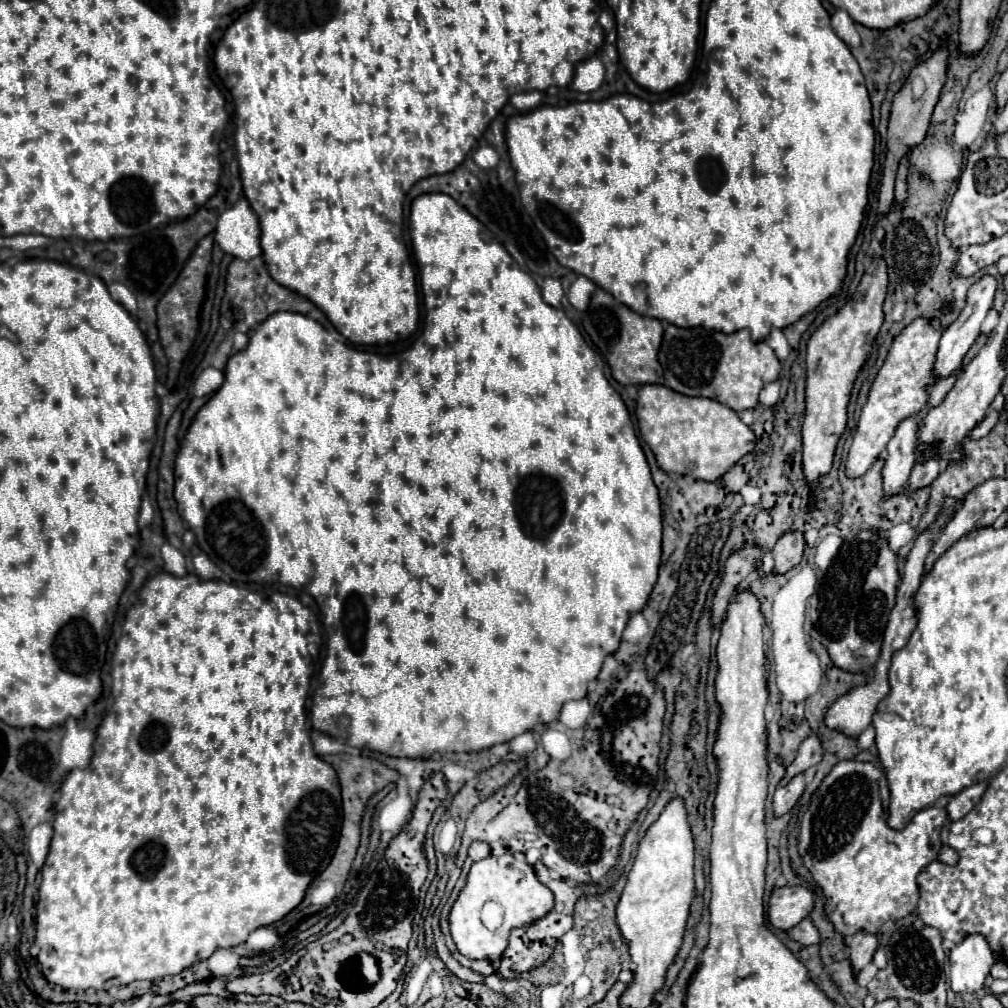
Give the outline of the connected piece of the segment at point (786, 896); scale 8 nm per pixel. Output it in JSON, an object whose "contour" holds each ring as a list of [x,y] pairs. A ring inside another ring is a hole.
{"contour":[[[803,886],[773,888],[769,898],[769,922],[777,930],[797,926],[813,910],[813,894]]]}

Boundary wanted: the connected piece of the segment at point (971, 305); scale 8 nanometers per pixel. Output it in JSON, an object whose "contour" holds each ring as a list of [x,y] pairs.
{"contour":[[[985,276],[981,278],[977,284],[973,284],[969,288],[969,294],[967,294],[967,304],[963,308],[963,312],[959,314],[959,320],[955,320],[941,336],[941,342],[939,342],[939,350],[937,350],[937,356],[935,356],[935,364],[933,364],[933,378],[935,380],[941,380],[941,378],[949,378],[959,366],[961,366],[961,360],[963,356],[967,354],[967,350],[973,346],[973,342],[977,340],[979,336],[979,326],[981,322],[985,320],[991,304],[993,304],[993,296],[995,296],[995,280],[991,276]]]}

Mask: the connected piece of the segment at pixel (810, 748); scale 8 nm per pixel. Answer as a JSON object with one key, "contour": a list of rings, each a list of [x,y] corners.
{"contour":[[[809,734],[807,740],[801,744],[799,748],[799,754],[797,758],[793,760],[793,764],[787,768],[785,776],[781,778],[781,786],[785,786],[793,776],[797,774],[803,774],[805,770],[809,770],[811,766],[817,766],[821,762],[821,756],[823,756],[823,746],[819,742],[819,738],[815,734]]]}

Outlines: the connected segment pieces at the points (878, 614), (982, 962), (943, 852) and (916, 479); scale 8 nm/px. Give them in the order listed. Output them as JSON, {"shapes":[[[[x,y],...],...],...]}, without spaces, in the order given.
{"shapes":[[[[865,528],[853,540],[843,542],[821,580],[817,608],[819,640],[831,654],[835,666],[859,672],[877,662],[883,630],[887,626],[889,612],[895,606],[897,582],[897,554],[889,548],[883,532]]],[[[979,934],[967,936],[949,954],[949,980],[951,990],[957,994],[983,990],[985,978],[995,964],[987,940]]],[[[941,846],[939,854],[937,854],[937,860],[943,862],[943,864],[951,864],[951,866],[953,866],[953,864],[959,860],[959,856],[957,856],[957,852],[955,852],[953,848],[949,848],[949,846]]],[[[933,456],[927,458],[925,462],[915,462],[913,470],[911,470],[911,478],[909,478],[909,486],[911,490],[915,490],[915,486],[929,486],[941,472],[941,458]]]]}

